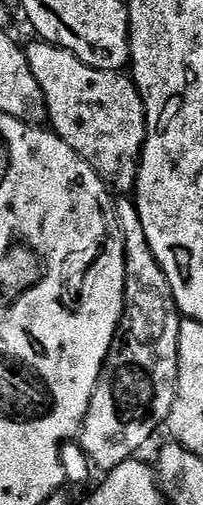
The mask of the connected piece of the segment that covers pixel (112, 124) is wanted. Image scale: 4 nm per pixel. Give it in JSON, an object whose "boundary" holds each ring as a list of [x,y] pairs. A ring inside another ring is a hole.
{"boundary":[[[34,42],[26,45],[25,51],[29,70],[33,70],[33,78],[37,78],[37,86],[45,94],[49,124],[66,144],[108,185],[111,184],[119,194],[131,194],[135,191],[135,180],[139,176],[139,158],[143,154],[143,142],[147,138],[147,116],[143,112],[143,99],[135,89],[135,81],[123,72],[106,72],[93,70],[93,66],[85,66],[81,58],[69,54],[69,50],[59,48],[56,44]]]}

